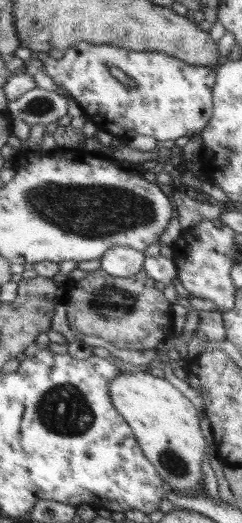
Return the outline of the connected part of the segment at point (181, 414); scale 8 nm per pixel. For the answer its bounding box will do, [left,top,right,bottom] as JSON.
[109,371,205,492]

